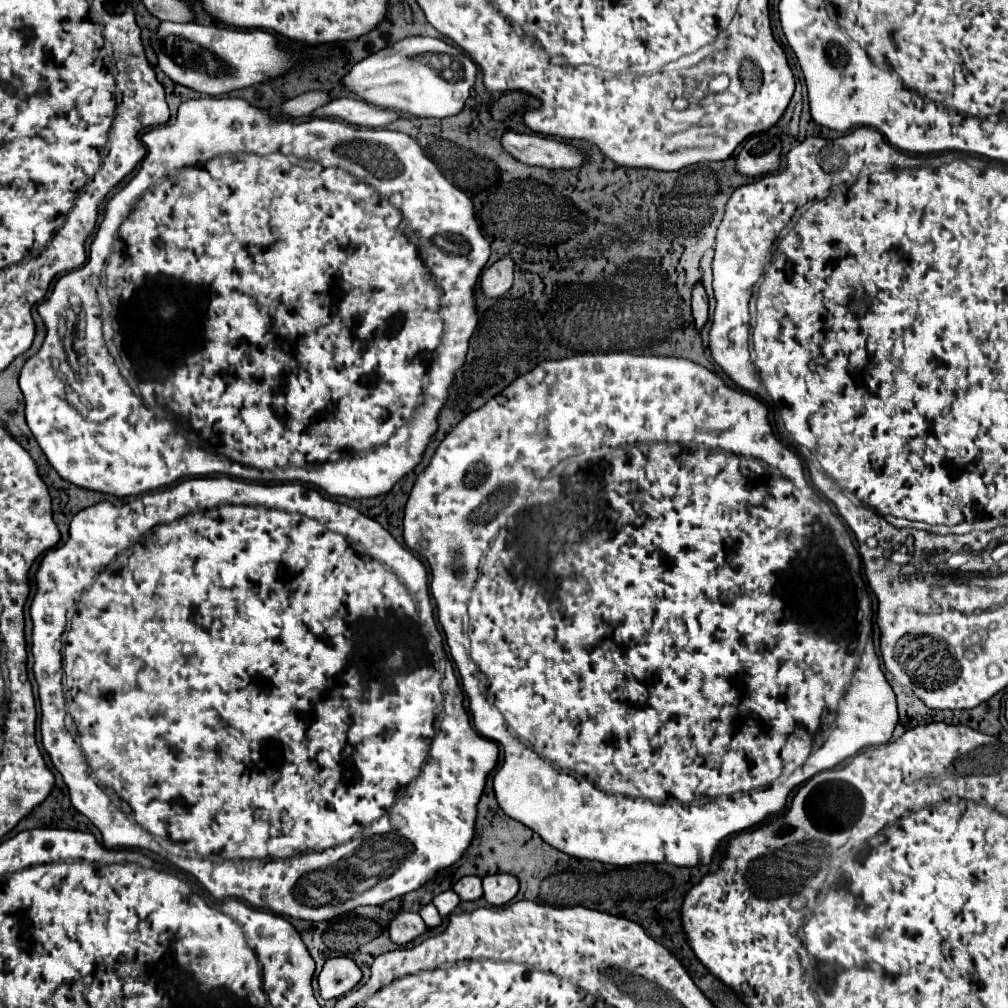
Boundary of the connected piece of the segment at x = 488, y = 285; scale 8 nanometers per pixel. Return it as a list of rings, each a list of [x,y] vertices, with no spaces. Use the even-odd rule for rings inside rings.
[[[504,256],[496,264],[486,268],[480,276],[482,296],[484,298],[498,298],[498,296],[506,294],[508,288],[512,286],[512,272],[514,272],[514,264],[512,264],[510,256]]]

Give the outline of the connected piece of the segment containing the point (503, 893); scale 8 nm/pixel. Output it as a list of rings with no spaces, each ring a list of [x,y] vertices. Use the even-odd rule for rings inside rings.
[[[490,874],[482,880],[484,900],[492,906],[504,906],[518,892],[518,880],[512,874]]]

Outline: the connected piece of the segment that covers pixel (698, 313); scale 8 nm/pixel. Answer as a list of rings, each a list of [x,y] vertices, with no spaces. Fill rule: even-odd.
[[[696,284],[696,290],[692,292],[692,316],[696,322],[696,330],[702,330],[708,320],[708,298],[702,284]]]

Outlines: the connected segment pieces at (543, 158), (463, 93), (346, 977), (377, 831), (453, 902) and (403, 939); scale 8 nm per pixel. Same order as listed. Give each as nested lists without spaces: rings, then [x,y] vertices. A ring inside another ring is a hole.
[[[506,132],[500,144],[514,160],[528,166],[578,168],[586,160],[578,148],[540,134]]]
[[[412,36],[354,64],[342,78],[342,86],[378,108],[390,108],[418,118],[446,118],[454,116],[464,106],[470,88],[474,86],[476,72],[478,68],[472,58],[458,46],[438,38]]]
[[[346,956],[330,958],[322,972],[318,974],[318,986],[320,986],[320,996],[324,1000],[340,998],[346,992],[350,992],[362,978],[362,970],[358,964]]]
[[[222,475],[222,476],[208,476],[208,478],[188,478],[188,480],[182,480],[182,482],[178,482],[178,484],[176,484],[176,486],[170,486],[170,488],[164,488],[164,490],[158,490],[158,492],[146,492],[146,494],[140,494],[140,496],[136,496],[136,498],[130,498],[130,502],[116,502],[116,504],[114,504],[114,502],[98,502],[98,504],[94,504],[94,506],[90,506],[90,508],[84,508],[84,510],[80,510],[80,512],[78,512],[78,514],[76,514],[76,516],[74,516],[74,518],[72,518],[72,522],[70,522],[70,530],[68,530],[68,540],[66,540],[66,542],[64,542],[64,544],[62,544],[62,546],[58,546],[58,548],[52,548],[52,550],[48,550],[48,552],[46,552],[46,556],[44,556],[44,558],[42,558],[42,562],[40,562],[40,568],[38,568],[38,572],[36,572],[36,588],[38,588],[38,590],[36,590],[36,594],[34,594],[34,600],[32,600],[32,606],[30,606],[30,615],[31,615],[31,618],[32,618],[32,622],[34,622],[34,630],[32,630],[32,654],[34,654],[34,676],[36,676],[36,680],[38,680],[38,696],[40,696],[40,708],[42,708],[42,718],[40,718],[40,732],[42,732],[42,746],[44,746],[44,750],[46,750],[46,752],[48,752],[48,754],[50,754],[50,760],[52,760],[52,764],[54,764],[54,768],[56,768],[56,770],[58,770],[58,772],[60,772],[60,774],[62,774],[62,778],[64,778],[64,784],[66,784],[66,786],[68,786],[68,792],[70,792],[70,800],[72,800],[72,806],[74,806],[74,808],[76,808],[76,810],[78,810],[78,812],[82,812],[82,814],[84,814],[84,816],[86,816],[86,818],[88,818],[88,820],[90,820],[90,822],[92,822],[92,824],[94,824],[94,826],[96,826],[96,828],[98,828],[98,830],[100,830],[100,832],[102,832],[102,840],[104,840],[104,846],[106,846],[106,848],[148,848],[148,851],[151,851],[151,852],[154,852],[154,853],[155,853],[155,854],[157,854],[157,855],[159,855],[159,856],[160,856],[160,857],[162,857],[162,858],[163,858],[163,859],[165,859],[165,860],[170,860],[170,862],[172,862],[172,864],[176,864],[176,866],[178,866],[178,868],[180,868],[180,870],[184,870],[184,872],[188,872],[188,874],[192,874],[192,876],[196,876],[196,878],[198,878],[198,880],[200,880],[200,884],[202,884],[202,886],[204,886],[204,888],[206,888],[206,890],[208,890],[208,892],[210,892],[210,894],[212,894],[212,896],[214,896],[214,898],[218,898],[218,900],[224,900],[224,898],[240,898],[240,900],[246,900],[246,902],[248,902],[248,904],[252,904],[252,906],[256,906],[256,908],[264,908],[264,910],[270,910],[270,912],[274,912],[274,914],[280,914],[280,916],[290,916],[290,918],[300,918],[300,920],[310,920],[310,922],[322,922],[322,920],[330,920],[330,918],[335,918],[335,917],[337,917],[337,916],[339,916],[339,915],[341,915],[341,914],[343,914],[343,913],[347,913],[347,912],[348,912],[348,910],[352,910],[352,908],[356,908],[356,907],[358,907],[358,906],[368,906],[368,905],[373,905],[373,906],[378,906],[378,904],[384,904],[384,902],[388,902],[388,900],[392,900],[392,898],[398,898],[398,896],[404,896],[404,894],[408,894],[408,892],[412,892],[412,890],[418,890],[418,888],[420,888],[420,886],[422,886],[422,884],[424,884],[424,882],[426,882],[426,880],[428,880],[428,878],[430,878],[430,876],[434,876],[434,872],[438,872],[438,870],[442,870],[442,868],[448,868],[448,866],[452,866],[452,864],[454,864],[454,862],[456,862],[456,860],[458,860],[458,858],[460,858],[460,856],[462,856],[462,854],[464,854],[464,850],[466,850],[466,848],[468,848],[468,846],[470,846],[470,840],[472,840],[472,836],[474,836],[474,818],[476,818],[476,804],[478,804],[478,798],[480,798],[480,794],[482,794],[482,790],[484,790],[484,782],[486,782],[486,776],[488,776],[488,772],[490,772],[490,770],[492,770],[492,768],[494,768],[494,766],[496,766],[496,760],[498,760],[498,744],[496,744],[496,742],[492,742],[492,740],[488,740],[488,738],[484,738],[484,736],[480,736],[480,734],[478,734],[478,732],[476,732],[476,730],[474,730],[474,728],[472,728],[472,724],[470,724],[470,718],[468,718],[468,712],[466,712],[466,710],[464,710],[464,704],[462,704],[462,700],[464,700],[464,696],[462,696],[462,690],[460,690],[460,686],[458,686],[458,680],[456,680],[456,676],[454,676],[454,670],[452,670],[452,664],[451,664],[451,662],[450,662],[450,660],[448,660],[448,656],[440,656],[440,654],[446,654],[446,652],[440,652],[440,648],[444,648],[444,644],[434,644],[434,642],[428,642],[428,650],[430,650],[430,652],[432,652],[432,656],[434,656],[434,660],[436,660],[436,662],[434,662],[434,660],[432,660],[432,656],[430,656],[430,654],[428,654],[428,650],[426,650],[426,640],[424,640],[424,636],[428,636],[428,630],[430,630],[430,633],[436,633],[436,634],[432,634],[432,636],[436,636],[436,638],[440,638],[440,634],[438,634],[438,633],[440,633],[440,632],[439,632],[439,630],[438,630],[438,627],[437,627],[437,622],[436,622],[436,619],[435,619],[435,618],[434,618],[434,606],[433,606],[433,603],[432,603],[432,598],[431,598],[431,595],[430,595],[430,591],[429,591],[429,584],[428,584],[428,574],[426,574],[426,568],[424,568],[424,564],[422,564],[422,562],[420,562],[420,560],[418,560],[418,558],[416,558],[416,556],[414,556],[414,554],[412,554],[412,552],[410,552],[410,550],[406,550],[406,548],[404,548],[404,546],[400,546],[400,544],[398,544],[398,542],[396,542],[396,540],[394,540],[394,538],[392,538],[392,536],[390,536],[390,532],[386,532],[386,530],[384,530],[384,528],[382,528],[382,526],[380,526],[380,524],[378,524],[378,522],[376,522],[376,520],[372,520],[372,518],[368,518],[368,516],[364,516],[364,514],[360,514],[360,512],[358,512],[358,510],[356,510],[356,508],[350,508],[350,506],[346,506],[346,504],[340,504],[340,502],[334,502],[334,500],[328,500],[328,498],[324,498],[324,496],[322,496],[322,494],[320,494],[320,492],[318,492],[318,490],[314,490],[314,488],[308,488],[308,486],[300,486],[300,484],[296,484],[296,482],[288,482],[288,484],[272,484],[272,486],[268,486],[268,484],[252,484],[252,482],[246,482],[246,480],[236,480],[236,478],[228,478],[228,476],[224,476],[224,475]],[[278,576],[280,576],[280,580],[282,580],[282,576],[284,576],[284,580],[288,580],[288,588],[286,588],[286,586],[282,586],[282,584],[280,584],[280,582],[278,582]],[[74,604],[76,604],[76,608],[74,608],[74,614],[72,614],[72,620],[70,620],[70,630],[68,630],[68,642],[64,642],[64,644],[62,644],[62,642],[60,642],[60,638],[62,638],[62,632],[64,632],[64,631],[65,631],[65,627],[66,627],[66,624],[67,624],[67,612],[68,612],[68,608],[72,608],[72,606],[74,606]],[[378,632],[380,632],[380,634],[382,634],[382,648],[380,648],[380,646],[378,646],[378,644],[380,644],[380,642],[378,642],[378,640],[376,640],[376,642],[372,642],[372,640],[374,640],[374,638],[380,638],[380,636],[376,636],[376,634],[378,634]],[[382,658],[384,658],[384,660],[386,660],[386,664],[388,664],[388,672],[386,672],[386,674],[378,674],[378,664],[380,664],[380,666],[382,666],[382,664],[384,664],[384,662],[378,662],[378,660],[382,660]],[[66,712],[68,712],[68,714],[70,714],[70,718],[72,718],[72,724],[74,724],[74,726],[76,726],[76,730],[78,730],[78,736],[80,736],[80,744],[76,744],[76,742],[74,742],[74,740],[72,740],[72,736],[70,736],[70,732],[68,732],[68,728],[66,728]],[[171,850],[188,850],[188,852],[198,852],[198,854],[200,854],[200,856],[206,856],[206,858],[182,858],[182,856],[176,856],[176,854],[171,854]],[[344,856],[366,856],[366,860],[376,860],[376,862],[378,862],[378,866],[372,866],[372,868],[376,868],[376,872],[360,872],[360,866],[348,866],[348,864],[346,864],[346,860],[342,860],[342,858],[344,858]],[[336,860],[340,860],[340,864],[338,864],[338,866],[336,866],[336,870],[340,870],[340,872],[342,872],[342,874],[344,874],[344,876],[346,876],[346,878],[348,878],[348,876],[352,876],[352,880],[364,880],[364,884],[368,884],[368,892],[360,892],[360,894],[359,894],[359,895],[357,895],[357,896],[356,896],[356,897],[354,897],[354,898],[351,898],[351,899],[348,899],[348,900],[346,900],[346,901],[345,901],[345,902],[336,902],[336,904],[304,904],[304,902],[300,902],[300,900],[298,900],[298,898],[296,898],[296,896],[294,896],[294,886],[296,886],[296,882],[298,882],[298,878],[302,878],[302,876],[304,876],[304,874],[310,874],[310,872],[314,872],[314,870],[316,870],[316,868],[328,868],[328,866],[332,866],[332,864],[336,864]]]
[[[446,890],[446,892],[438,894],[438,896],[432,900],[432,904],[438,908],[438,912],[440,912],[442,918],[450,916],[452,910],[458,906],[458,902],[460,902],[460,898],[458,898],[458,894],[456,894],[454,890]]]
[[[402,912],[398,914],[390,926],[388,926],[388,932],[390,932],[390,940],[398,946],[404,946],[408,942],[412,942],[414,938],[418,938],[422,932],[426,930],[426,926],[422,924],[422,918],[418,914],[412,914],[412,912]]]

